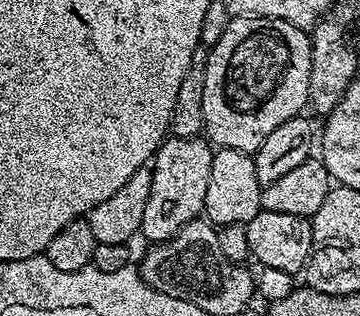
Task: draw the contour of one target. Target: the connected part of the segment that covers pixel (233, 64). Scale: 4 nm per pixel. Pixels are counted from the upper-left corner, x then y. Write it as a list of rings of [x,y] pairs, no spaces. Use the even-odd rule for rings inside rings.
[[[230,17],[227,24],[227,32],[223,32],[223,36],[219,36],[219,40],[213,46],[208,47],[208,51],[209,59],[205,65],[205,79],[203,80],[204,133],[214,147],[226,150],[238,150],[252,156],[257,153],[257,149],[263,144],[263,140],[267,140],[267,136],[271,136],[271,132],[275,132],[275,128],[279,128],[279,124],[283,124],[283,120],[291,120],[298,117],[304,111],[301,109],[307,106],[307,103],[310,101],[309,81],[311,80],[311,56],[313,55],[313,44],[310,35],[306,31],[300,30],[299,27],[293,26],[290,22],[284,22],[283,20],[275,20],[274,18]]]

